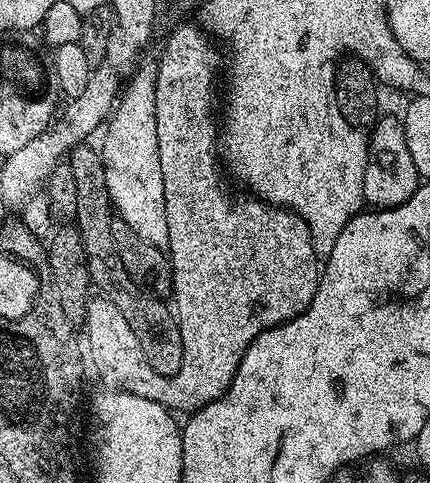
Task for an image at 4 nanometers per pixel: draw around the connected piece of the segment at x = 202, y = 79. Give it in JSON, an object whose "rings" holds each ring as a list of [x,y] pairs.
{"rings":[[[197,25],[194,26],[178,26],[166,38],[166,43],[162,46],[162,55],[156,61],[156,69],[154,71],[154,115],[156,116],[156,144],[158,145],[158,173],[162,176],[162,205],[166,208],[166,246],[172,248],[174,246],[174,254],[172,250],[172,262],[176,267],[176,282],[178,278],[178,302],[182,306],[186,306],[177,315],[178,327],[180,328],[180,340],[184,344],[184,360],[180,364],[180,372],[175,374],[161,374],[156,372],[156,368],[152,368],[152,364],[148,364],[148,360],[144,356],[144,352],[140,352],[140,340],[136,340],[136,332],[132,332],[132,328],[128,328],[128,320],[124,320],[120,308],[116,308],[116,304],[112,300],[108,300],[105,296],[94,296],[86,303],[84,311],[84,323],[86,322],[86,338],[90,341],[90,354],[88,350],[88,358],[94,361],[94,366],[107,378],[111,387],[119,390],[127,390],[130,394],[136,396],[144,396],[144,400],[152,400],[156,404],[166,407],[171,412],[179,412],[178,410],[186,410],[185,412],[193,412],[200,410],[214,402],[226,393],[226,389],[232,384],[232,376],[236,376],[236,368],[240,364],[240,360],[244,356],[246,349],[252,344],[252,340],[256,336],[260,336],[260,332],[264,332],[273,326],[284,324],[288,320],[292,320],[296,316],[300,316],[312,304],[312,296],[316,296],[316,288],[318,287],[318,279],[320,277],[320,258],[315,254],[312,245],[312,236],[308,224],[300,215],[295,214],[293,210],[287,210],[281,206],[271,206],[268,202],[253,196],[245,196],[246,198],[233,198],[230,190],[226,187],[226,182],[222,179],[224,175],[224,166],[220,161],[220,122],[214,118],[214,77],[218,74],[218,65],[223,65],[224,58],[218,55],[218,50],[213,46],[215,43]]]}

